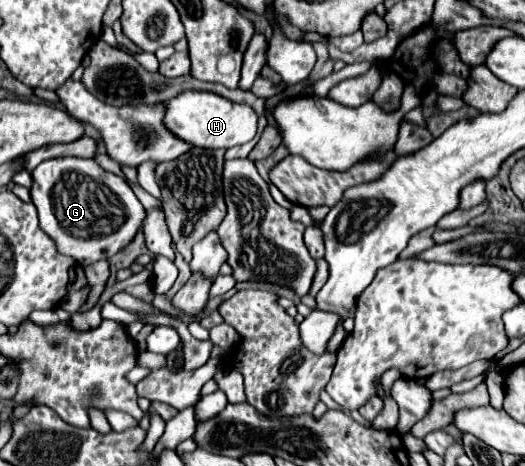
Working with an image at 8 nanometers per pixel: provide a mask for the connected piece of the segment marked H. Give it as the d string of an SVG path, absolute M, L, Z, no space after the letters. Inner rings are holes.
M187 90L165 102L165 128L179 140L199 148L231 148L245 144L257 134L257 114L245 104L235 104L219 94Z

